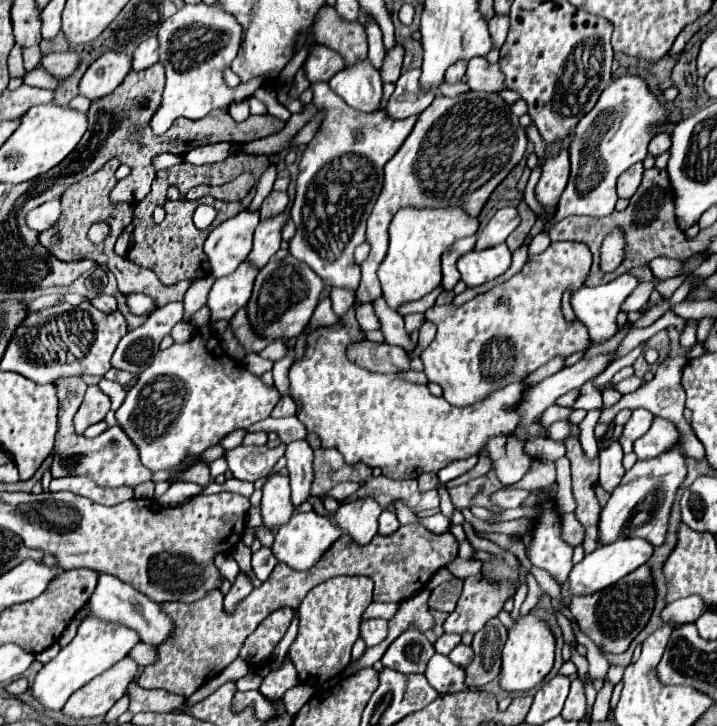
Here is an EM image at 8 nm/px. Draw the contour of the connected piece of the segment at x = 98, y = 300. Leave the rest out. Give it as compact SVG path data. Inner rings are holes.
M100 294L96 298L90 300L96 308L100 308L102 312L114 312L116 310L116 300L112 296L106 296L106 294Z

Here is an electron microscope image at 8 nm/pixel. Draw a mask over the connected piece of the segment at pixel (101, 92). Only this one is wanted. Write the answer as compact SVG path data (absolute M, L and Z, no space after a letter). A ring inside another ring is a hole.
M108 52L100 56L86 74L82 76L78 84L78 94L88 100L98 100L102 96L108 96L130 72L132 56L124 52Z

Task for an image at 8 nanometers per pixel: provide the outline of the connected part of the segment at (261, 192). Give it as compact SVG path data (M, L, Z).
M270 164L270 166L262 172L262 176L258 178L258 182L256 182L256 196L254 196L252 204L250 204L250 208L254 208L254 210L258 210L258 208L260 208L262 200L264 200L264 198L268 196L268 192L272 190L274 180L276 180L276 166L274 166L274 164Z

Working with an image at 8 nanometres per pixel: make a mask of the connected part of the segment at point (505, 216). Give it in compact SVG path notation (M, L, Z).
M514 206L500 208L490 218L490 222L480 230L480 236L478 236L474 250L486 250L486 248L492 248L496 244L506 242L506 238L516 230L518 224L520 224L520 216L518 216Z

